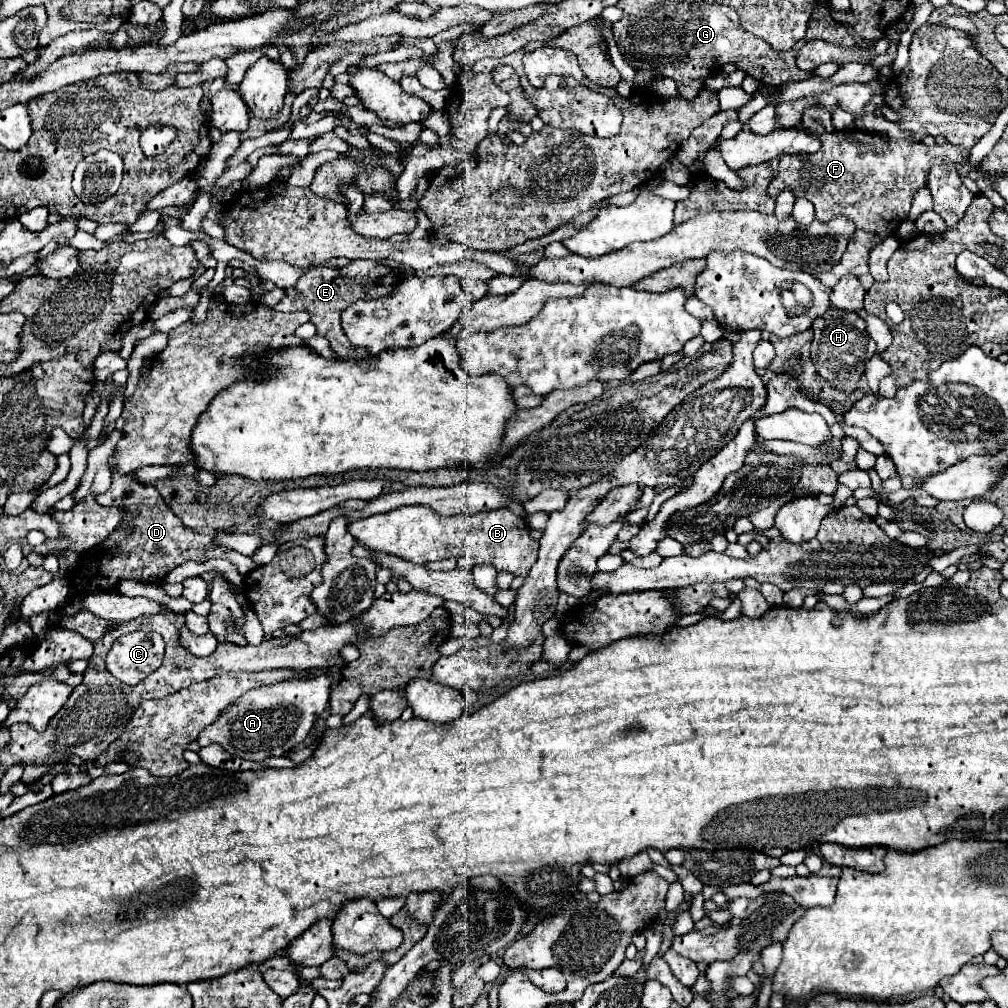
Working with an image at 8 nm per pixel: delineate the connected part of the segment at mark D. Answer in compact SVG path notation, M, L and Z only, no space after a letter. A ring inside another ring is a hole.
M112 471L112 485L106 493L98 495L96 501L100 505L116 505L124 507L124 519L132 519L134 531L128 537L124 545L110 547L104 557L106 559L96 559L88 561L80 567L78 573L72 575L72 583L80 593L96 593L96 591L108 591L114 589L120 579L134 579L134 581L144 581L144 583L158 583L166 573L170 573L176 565L186 563L186 561L202 561L206 559L206 549L208 549L208 559L218 557L218 559L228 559L234 563L242 575L248 575L250 571L256 569L256 563L252 557L244 557L232 549L226 547L214 547L210 543L210 535L206 533L194 533L188 527L182 525L182 521L168 509L160 493L156 491L154 485L142 483L136 479L134 473L122 475L118 471Z

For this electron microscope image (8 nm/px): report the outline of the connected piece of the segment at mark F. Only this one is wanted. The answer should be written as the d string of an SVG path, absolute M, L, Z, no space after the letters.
M802 123L796 125L798 131L806 131L816 135L822 141L820 151L810 153L810 155L782 155L778 161L778 169L776 175L772 179L772 183L768 185L770 195L776 197L780 191L790 189L796 193L796 197L806 197L814 203L816 207L816 217L820 221L828 221L830 217L842 213L848 215L850 219L856 221L856 233L852 235L852 239L848 241L848 249L842 255L842 261L828 273L820 273L818 279L826 285L826 287L834 287L838 283L838 279L846 273L850 275L864 275L868 273L868 253L874 245L878 245L882 239L886 239L888 235L896 233L900 221L904 221L908 217L908 211L912 207L912 197L916 195L916 191L920 187L924 187L928 169L934 163L964 163L968 161L968 151L960 151L960 147L952 147L950 143L946 145L924 145L924 143L912 143L906 139L888 139L870 131L860 131L860 129L848 129L848 131L830 131L830 133L814 133L808 127L804 127Z

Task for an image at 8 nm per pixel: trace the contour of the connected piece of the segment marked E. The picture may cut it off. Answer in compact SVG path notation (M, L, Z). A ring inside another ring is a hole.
M352 261L350 265L342 269L330 269L330 267L318 267L310 269L306 275L298 279L298 283L290 289L286 289L286 297L274 305L278 311L308 311L310 321L318 327L318 333L326 335L330 339L332 351L336 351L342 357L364 357L368 351L356 351L350 347L342 327L340 327L340 313L348 305L352 305L356 299L378 299L384 295L390 295L396 283L402 281L402 273L396 267L384 267L378 261Z

